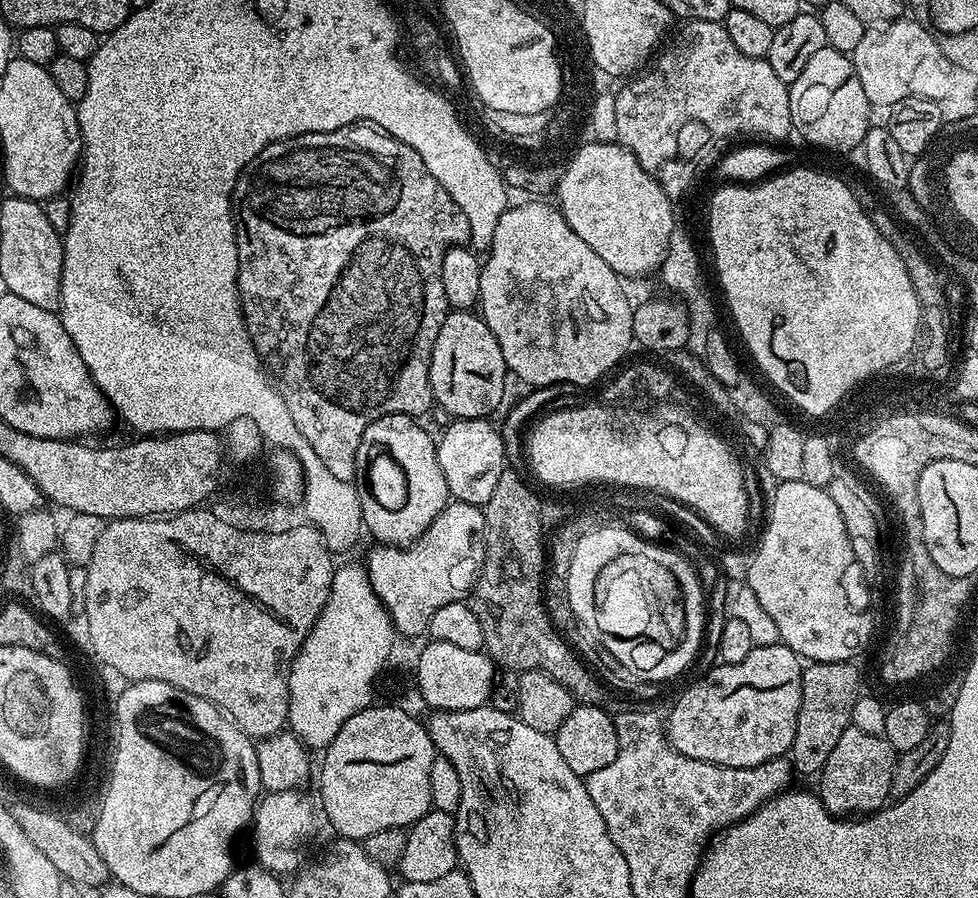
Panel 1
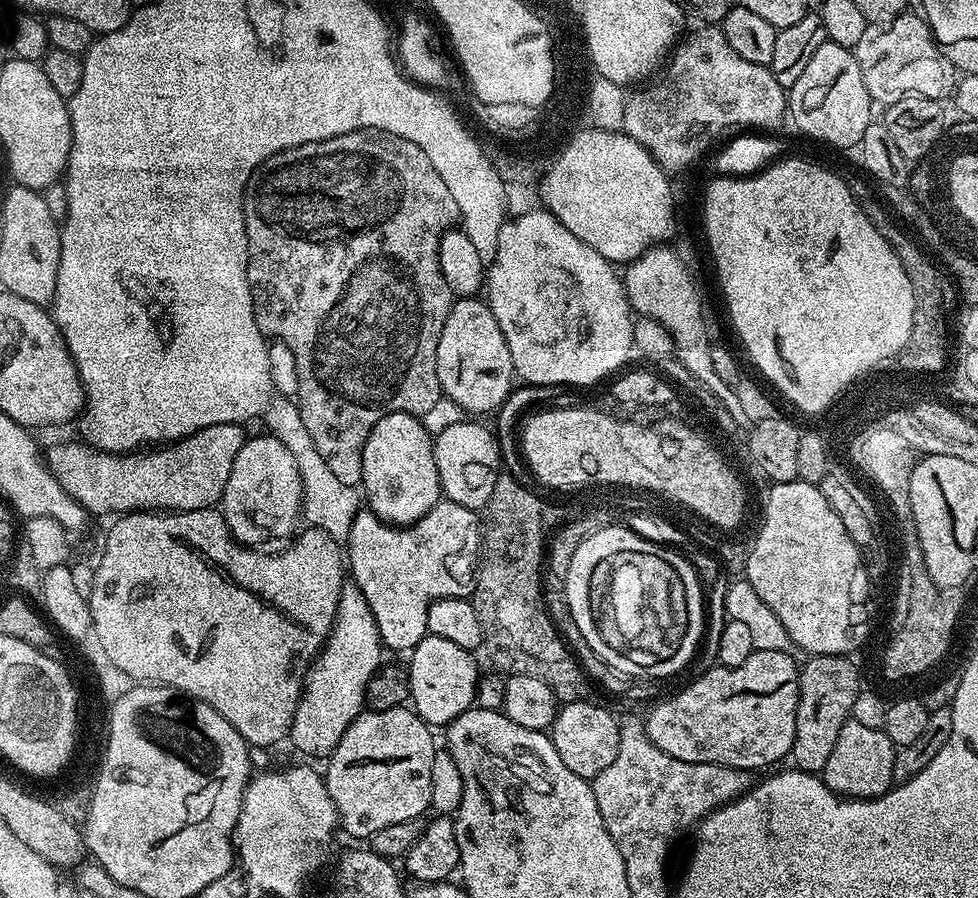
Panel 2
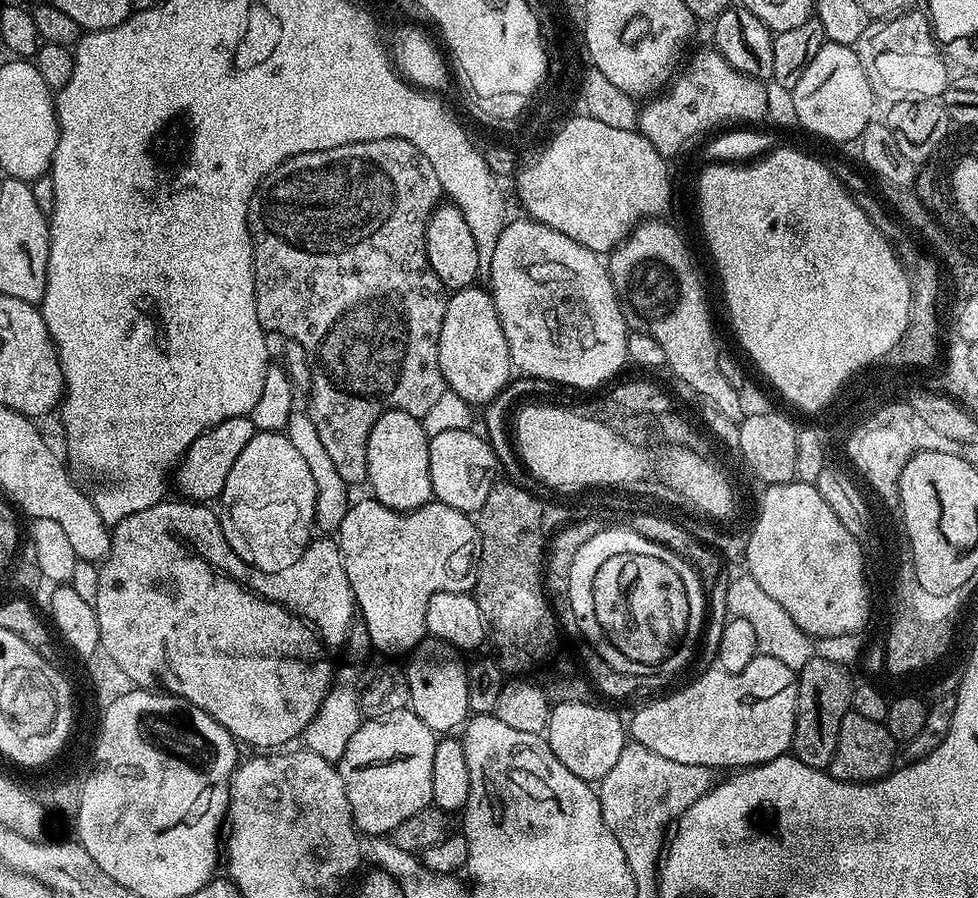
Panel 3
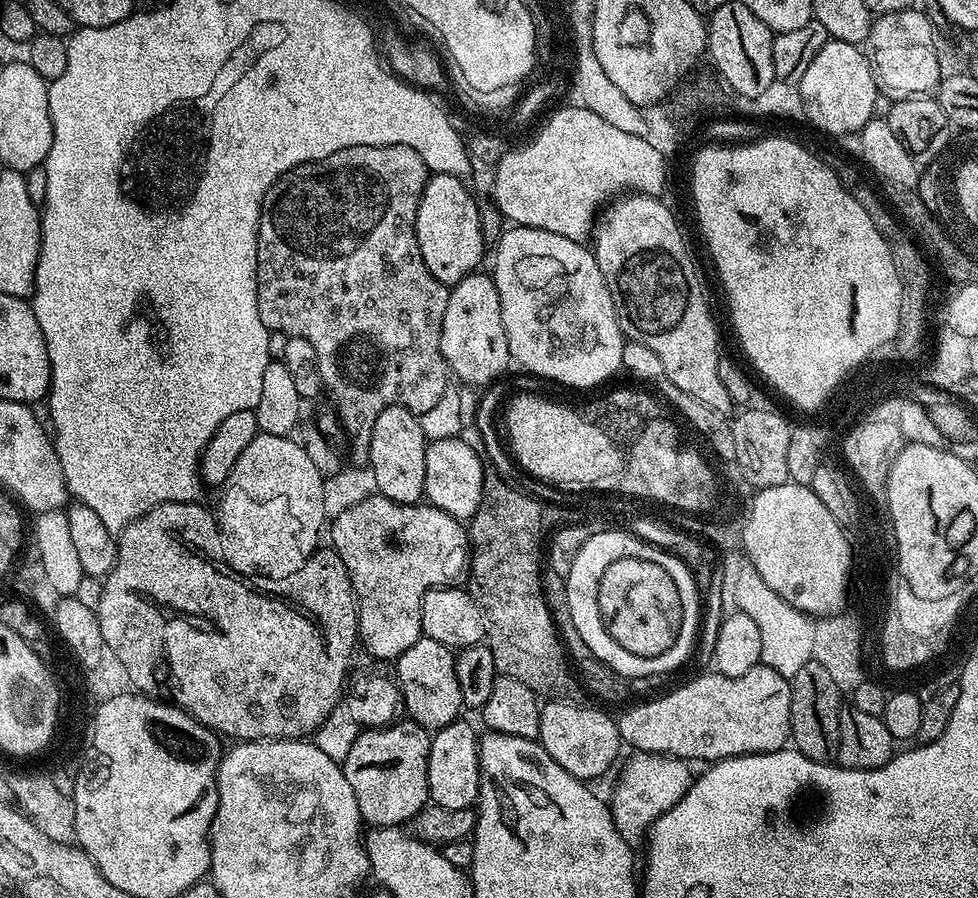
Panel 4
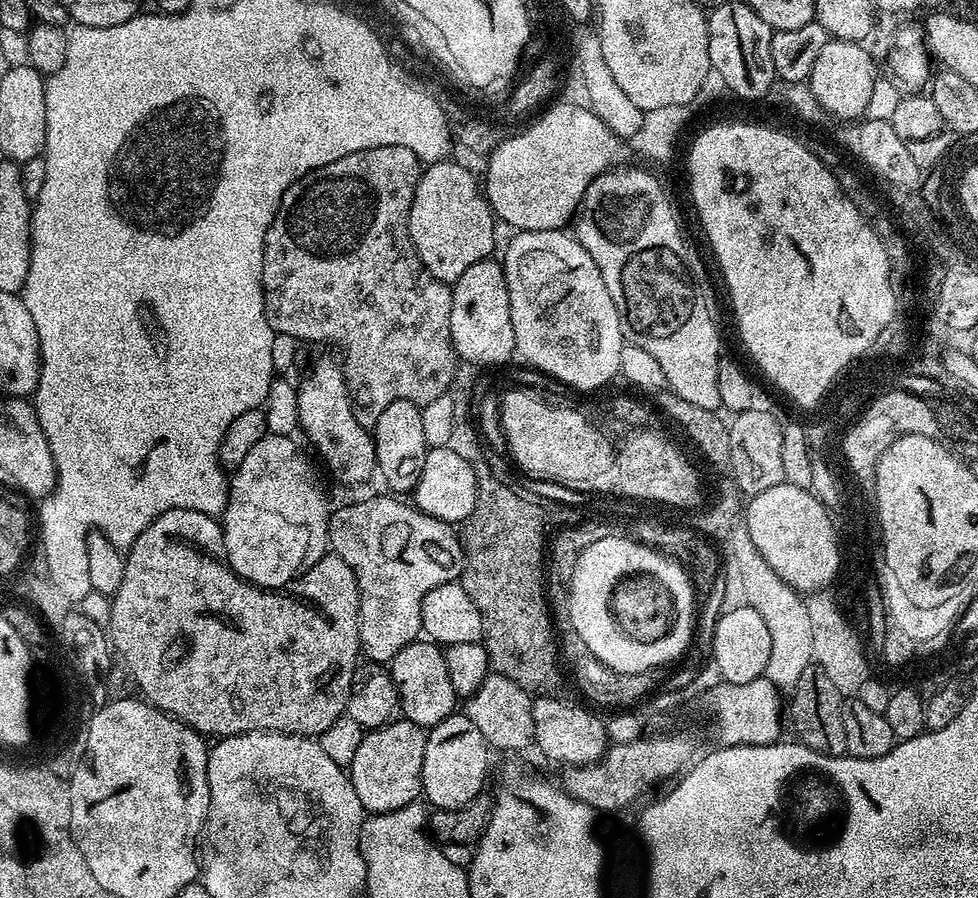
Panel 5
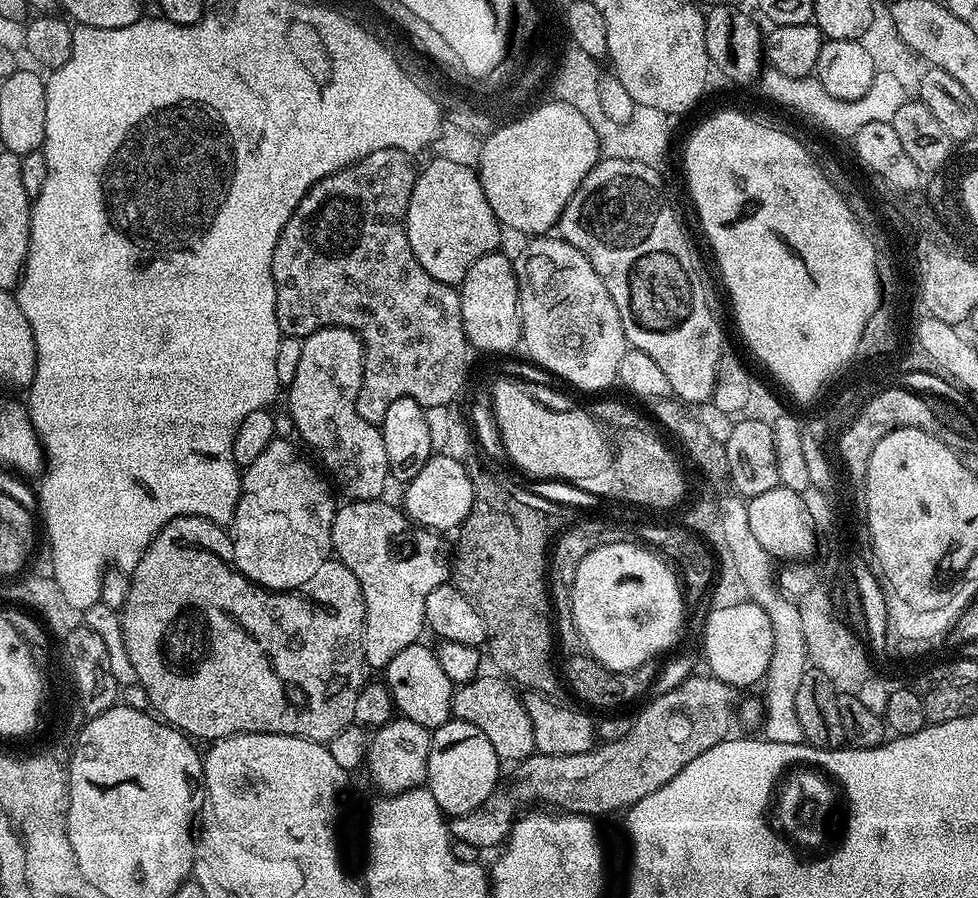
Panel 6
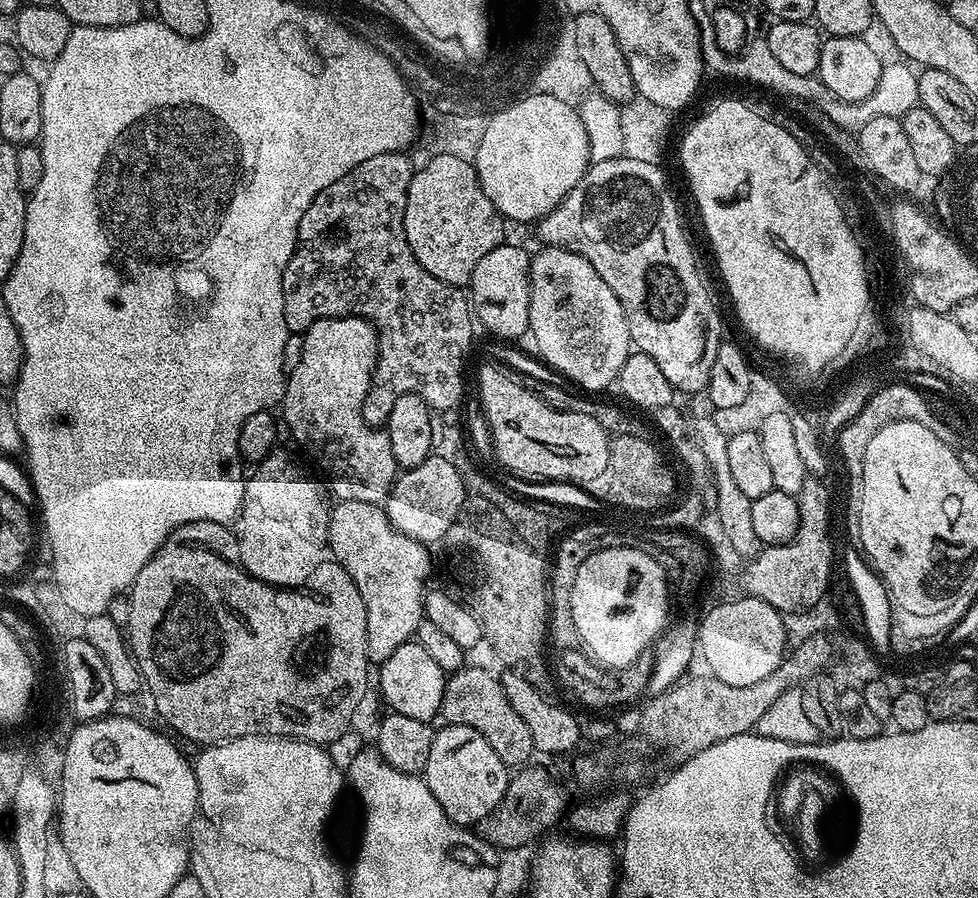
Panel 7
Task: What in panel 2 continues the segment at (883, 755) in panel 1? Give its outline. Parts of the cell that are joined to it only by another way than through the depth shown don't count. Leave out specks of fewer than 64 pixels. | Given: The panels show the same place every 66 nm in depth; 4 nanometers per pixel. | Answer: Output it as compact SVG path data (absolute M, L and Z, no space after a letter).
M850 718L842 726L842 731L838 733L838 742L834 742L834 751L830 754L830 759L826 761L822 773L824 785L831 792L837 792L845 798L881 796L893 787L895 757L896 748L883 728L862 726L862 722Z

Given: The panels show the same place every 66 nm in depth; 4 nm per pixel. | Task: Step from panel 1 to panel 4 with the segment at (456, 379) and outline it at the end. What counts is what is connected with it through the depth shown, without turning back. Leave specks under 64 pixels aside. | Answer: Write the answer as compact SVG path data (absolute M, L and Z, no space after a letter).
M477 270L451 285L446 302L446 318L442 318L442 354L446 358L451 375L468 384L488 384L496 380L510 365L506 326L502 326L502 302L498 298L498 286L487 271Z

